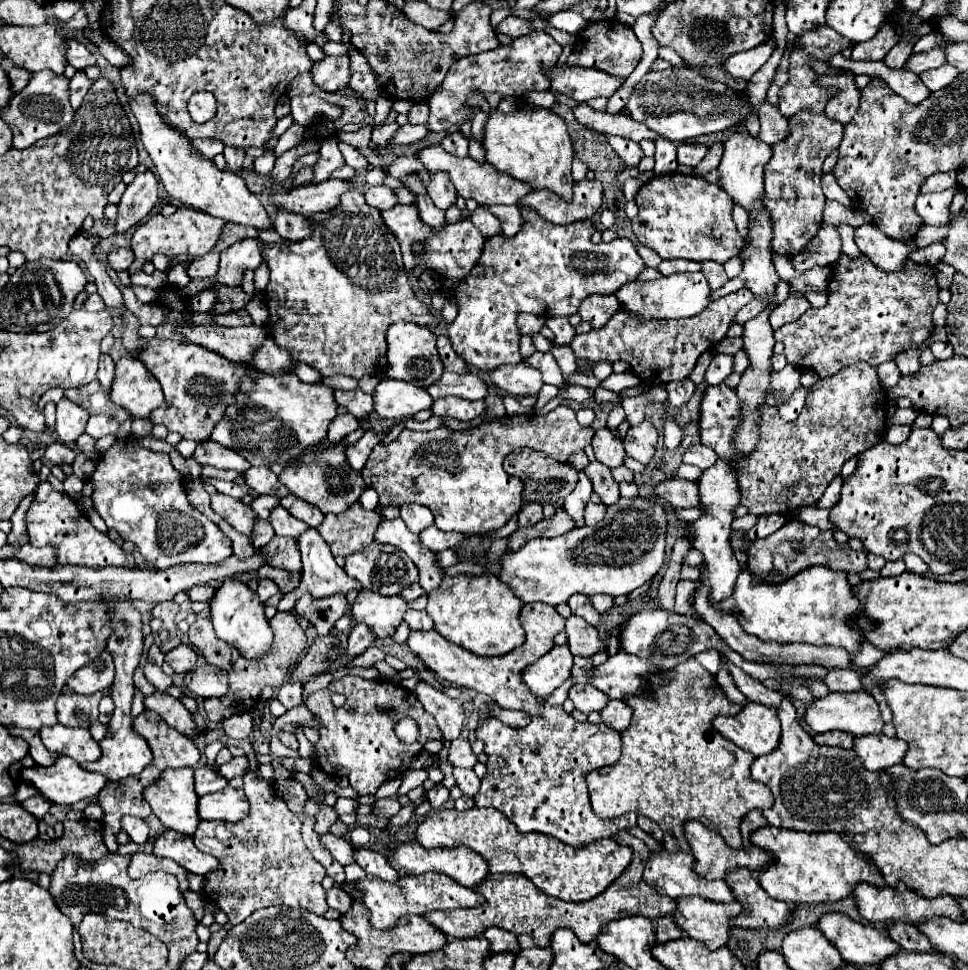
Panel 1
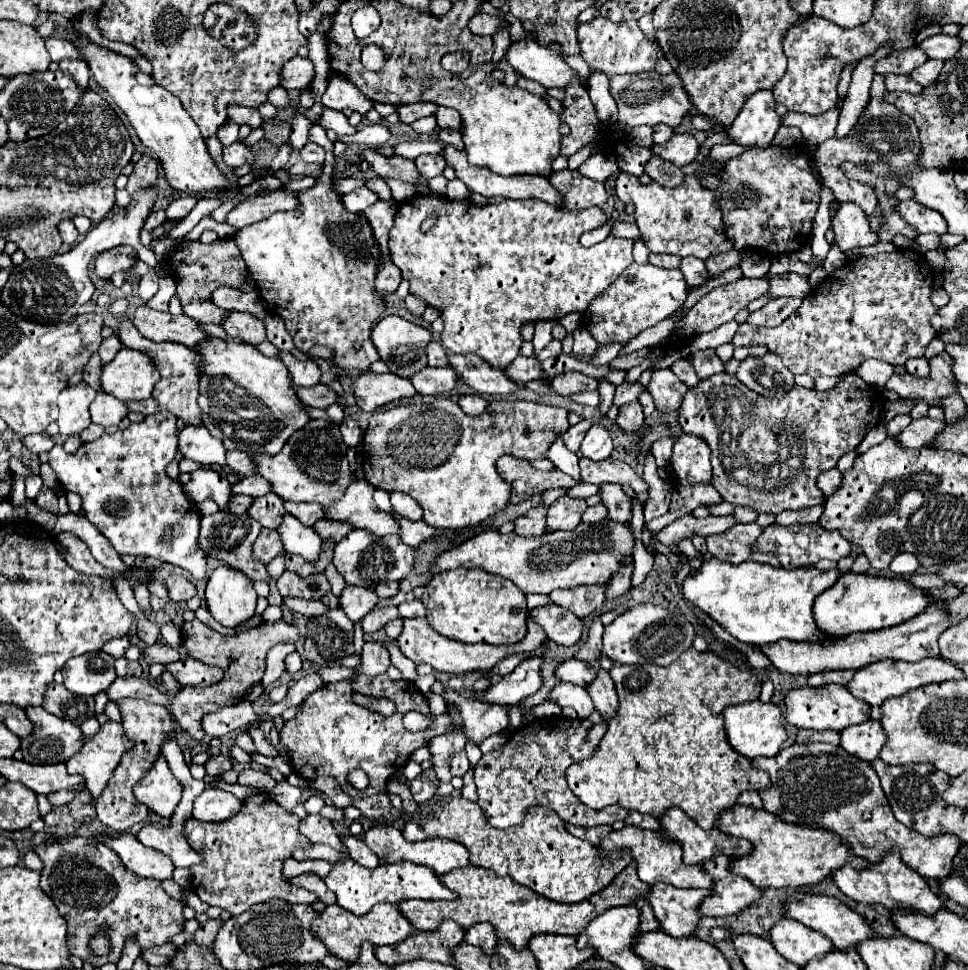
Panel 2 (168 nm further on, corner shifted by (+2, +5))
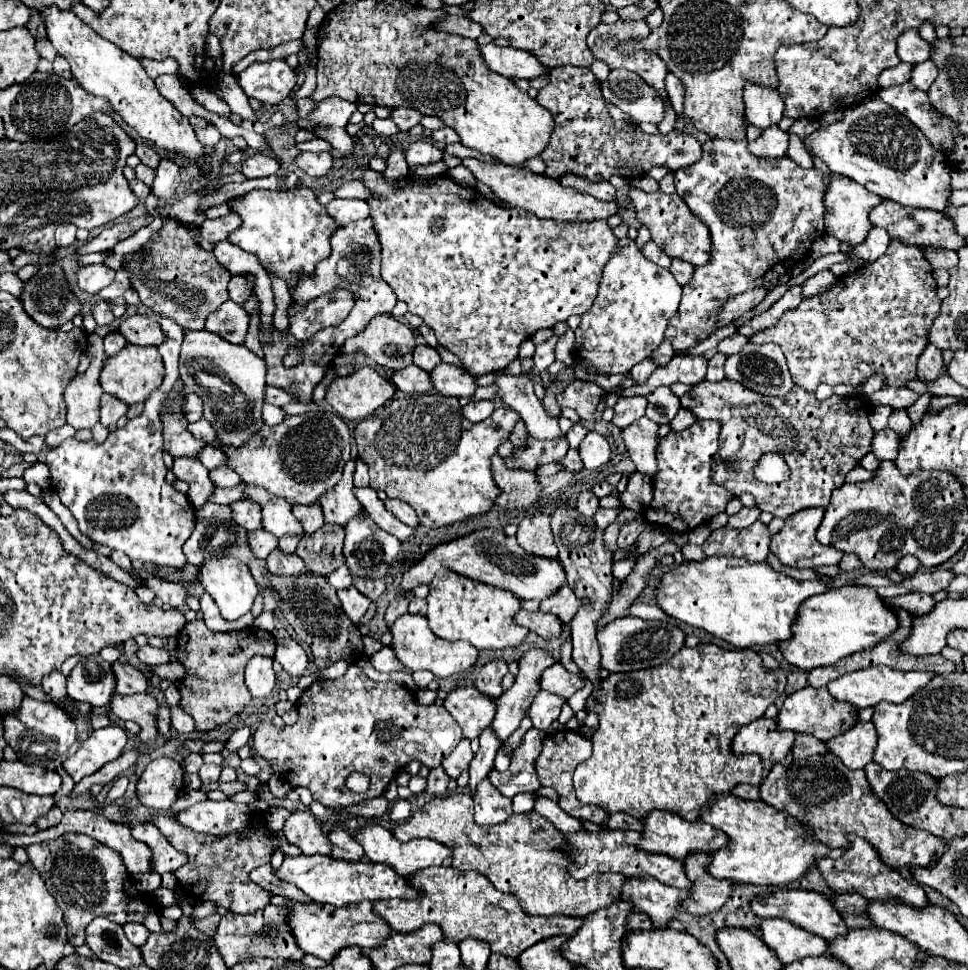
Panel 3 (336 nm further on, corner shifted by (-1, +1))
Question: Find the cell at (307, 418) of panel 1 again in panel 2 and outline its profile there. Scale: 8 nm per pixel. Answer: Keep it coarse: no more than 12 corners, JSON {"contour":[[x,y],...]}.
{"contour":[[207,336],[203,426],[225,450],[277,454],[305,426],[287,366]]}

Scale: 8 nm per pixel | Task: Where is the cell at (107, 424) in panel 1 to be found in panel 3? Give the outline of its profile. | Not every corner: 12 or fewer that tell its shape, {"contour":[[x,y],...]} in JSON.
{"contour":[[102,394],[100,424],[114,428],[128,406],[110,394]]}

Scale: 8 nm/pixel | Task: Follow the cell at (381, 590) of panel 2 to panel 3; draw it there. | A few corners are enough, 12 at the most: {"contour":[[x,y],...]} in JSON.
{"contour":[[354,578],[352,584],[370,600],[386,592],[384,580]]}

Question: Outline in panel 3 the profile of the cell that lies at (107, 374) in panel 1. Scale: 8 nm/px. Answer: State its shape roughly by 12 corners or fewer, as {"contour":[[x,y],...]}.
{"contour":[[122,334],[104,336],[106,356],[116,356],[126,346]]}

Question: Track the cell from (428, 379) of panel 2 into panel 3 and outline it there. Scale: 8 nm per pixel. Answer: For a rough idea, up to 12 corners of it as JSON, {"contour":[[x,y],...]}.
{"contour":[[408,366],[392,384],[408,394],[432,392],[426,370]]}

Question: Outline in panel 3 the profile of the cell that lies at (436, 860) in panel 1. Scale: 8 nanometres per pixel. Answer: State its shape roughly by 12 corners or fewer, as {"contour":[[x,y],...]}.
{"contour":[[380,824],[354,834],[370,862],[410,878],[444,866],[450,850],[434,840],[400,842]]}

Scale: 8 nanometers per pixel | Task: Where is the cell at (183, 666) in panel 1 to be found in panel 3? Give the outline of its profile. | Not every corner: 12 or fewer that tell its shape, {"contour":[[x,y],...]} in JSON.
{"contour":[[138,648],[140,662],[160,666],[170,662],[166,648]]}

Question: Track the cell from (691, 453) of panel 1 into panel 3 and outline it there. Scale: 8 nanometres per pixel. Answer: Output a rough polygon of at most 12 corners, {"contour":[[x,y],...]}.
{"contour":[[720,424],[658,446],[646,520],[690,532],[732,494],[712,482]]}

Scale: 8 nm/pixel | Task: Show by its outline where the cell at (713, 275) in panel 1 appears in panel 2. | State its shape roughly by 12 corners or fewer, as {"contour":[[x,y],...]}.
{"contour":[[681,258],[681,272],[689,286],[707,282],[705,262]]}

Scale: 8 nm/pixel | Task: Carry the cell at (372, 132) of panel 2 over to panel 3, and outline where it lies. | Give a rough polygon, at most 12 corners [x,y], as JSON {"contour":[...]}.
{"contour":[[316,138],[297,143],[300,152],[330,151],[327,141]]}

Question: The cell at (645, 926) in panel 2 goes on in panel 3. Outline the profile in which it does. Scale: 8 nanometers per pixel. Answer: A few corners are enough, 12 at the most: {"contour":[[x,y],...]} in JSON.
{"contour":[[644,912],[628,918],[630,930],[650,930],[652,920]]}

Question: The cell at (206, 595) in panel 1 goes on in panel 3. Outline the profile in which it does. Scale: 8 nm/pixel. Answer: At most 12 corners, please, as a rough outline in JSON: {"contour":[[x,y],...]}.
{"contour":[[148,578],[146,586],[172,608],[184,608],[188,590],[180,582]]}

